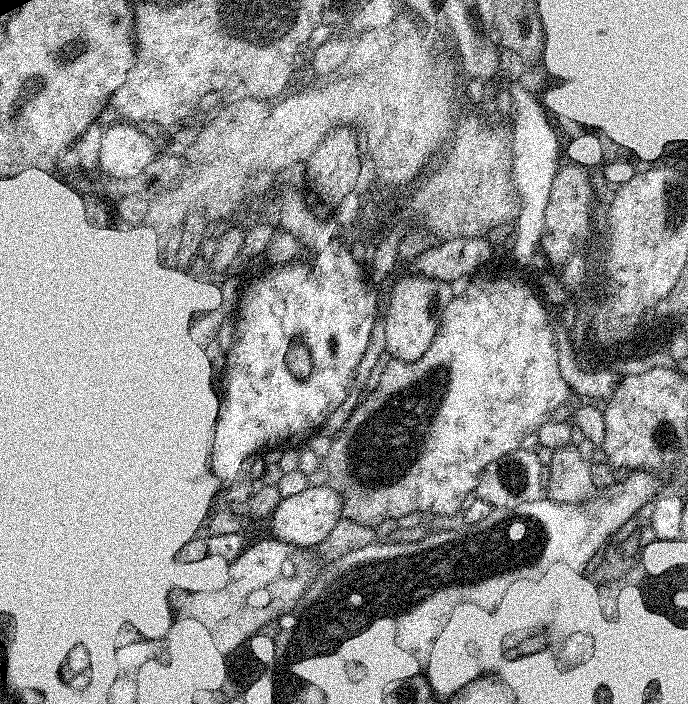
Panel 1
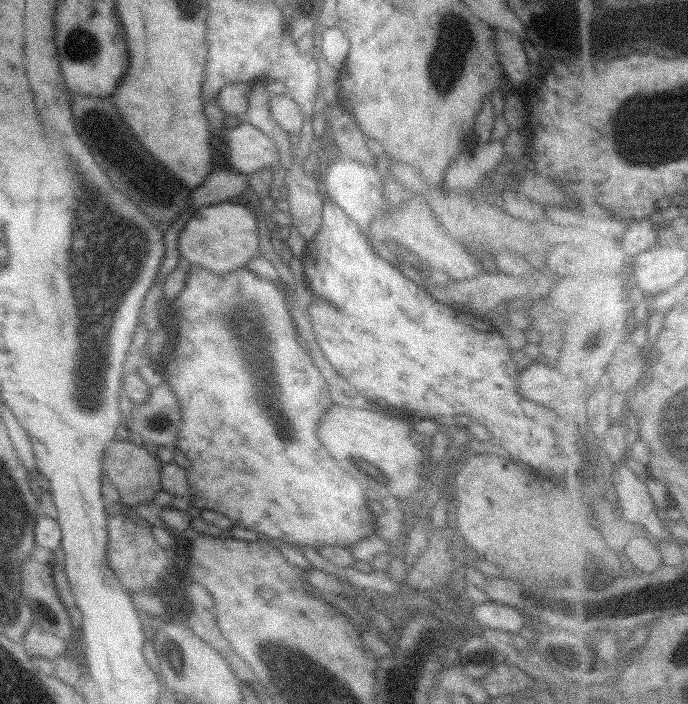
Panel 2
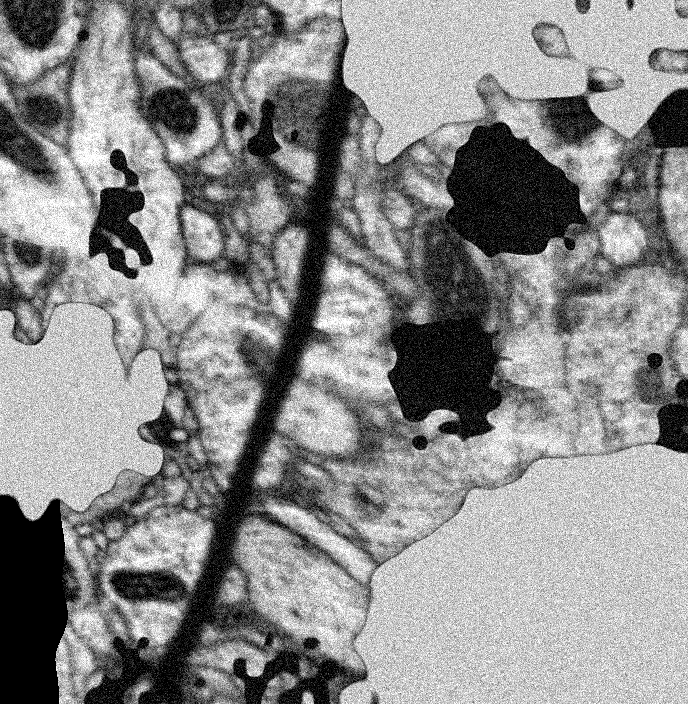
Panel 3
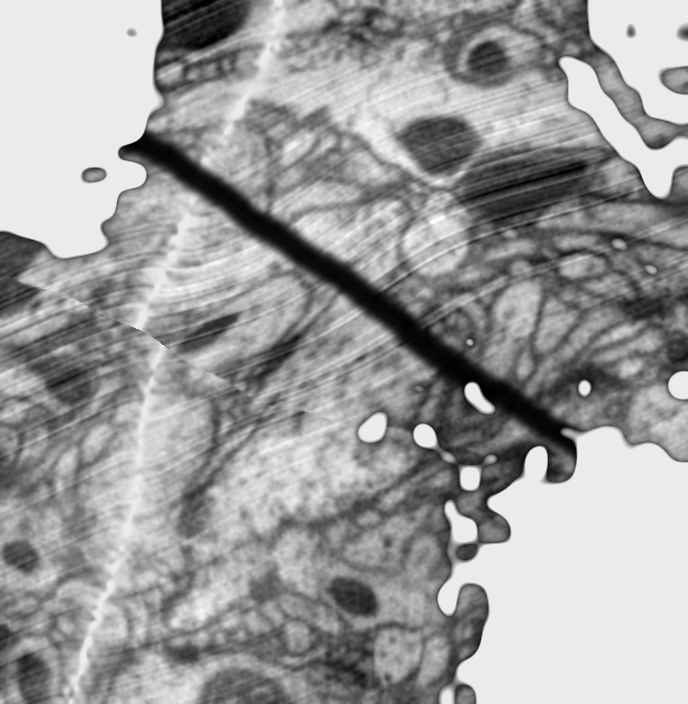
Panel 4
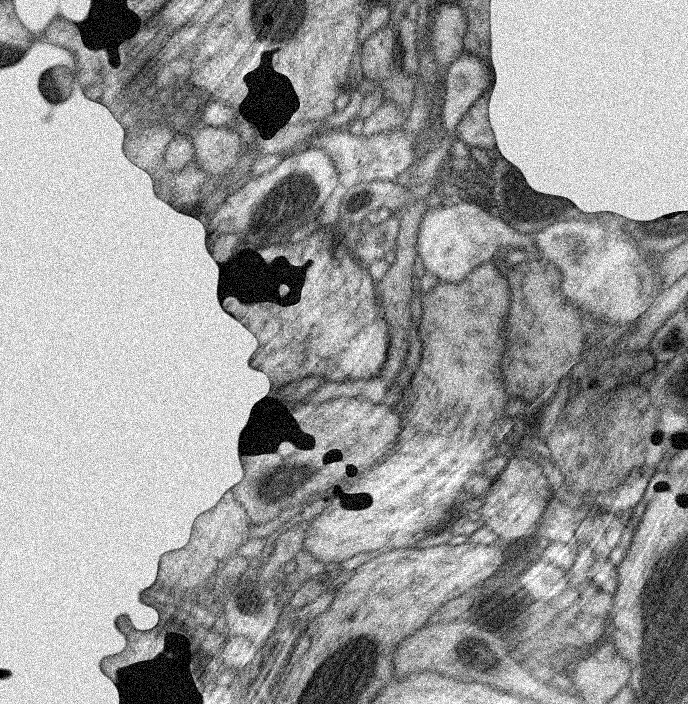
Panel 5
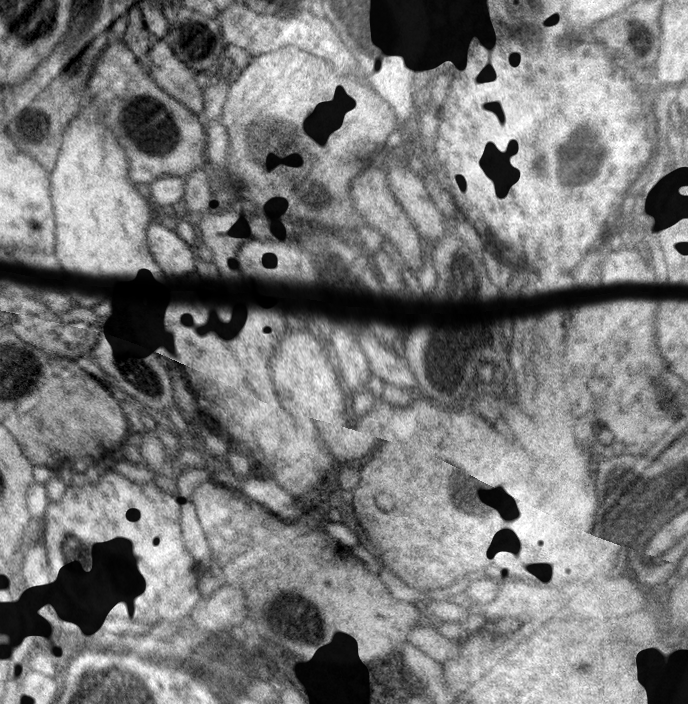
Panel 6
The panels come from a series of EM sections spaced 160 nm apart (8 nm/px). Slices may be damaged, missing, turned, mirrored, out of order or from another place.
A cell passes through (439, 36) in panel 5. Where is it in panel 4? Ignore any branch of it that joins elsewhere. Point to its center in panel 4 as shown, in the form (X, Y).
(615, 285)

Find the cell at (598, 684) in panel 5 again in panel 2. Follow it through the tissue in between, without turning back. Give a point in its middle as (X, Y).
(37, 584)

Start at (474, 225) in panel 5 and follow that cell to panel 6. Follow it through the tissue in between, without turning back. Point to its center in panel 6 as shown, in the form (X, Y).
(175, 258)

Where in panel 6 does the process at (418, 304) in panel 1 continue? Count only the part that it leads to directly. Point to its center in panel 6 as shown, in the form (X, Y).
(305, 385)

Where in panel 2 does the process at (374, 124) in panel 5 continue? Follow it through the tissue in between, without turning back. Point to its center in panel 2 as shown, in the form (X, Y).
(287, 113)

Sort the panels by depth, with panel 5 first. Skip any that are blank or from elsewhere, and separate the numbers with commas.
5, 4, 2, 1, 3, 6

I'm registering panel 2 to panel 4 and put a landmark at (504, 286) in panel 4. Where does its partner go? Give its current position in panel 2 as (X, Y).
(273, 178)

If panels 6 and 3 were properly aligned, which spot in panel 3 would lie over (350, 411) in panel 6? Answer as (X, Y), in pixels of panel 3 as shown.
(347, 423)

